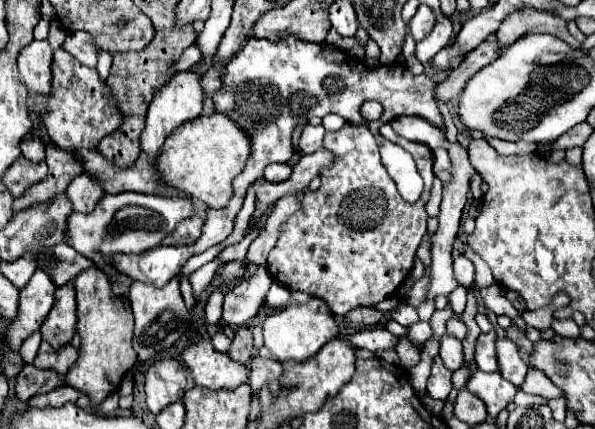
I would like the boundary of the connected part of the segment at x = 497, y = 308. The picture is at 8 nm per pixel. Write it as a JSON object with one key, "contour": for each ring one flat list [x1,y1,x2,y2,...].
{"contour":[[492,284,492,286,484,288,484,290,480,290,480,296,484,298,486,306,488,306,494,314,504,314,504,316,508,316,512,322,522,314,520,310,516,310,516,308,508,302,506,292,504,292,504,288,502,288,500,284]]}

